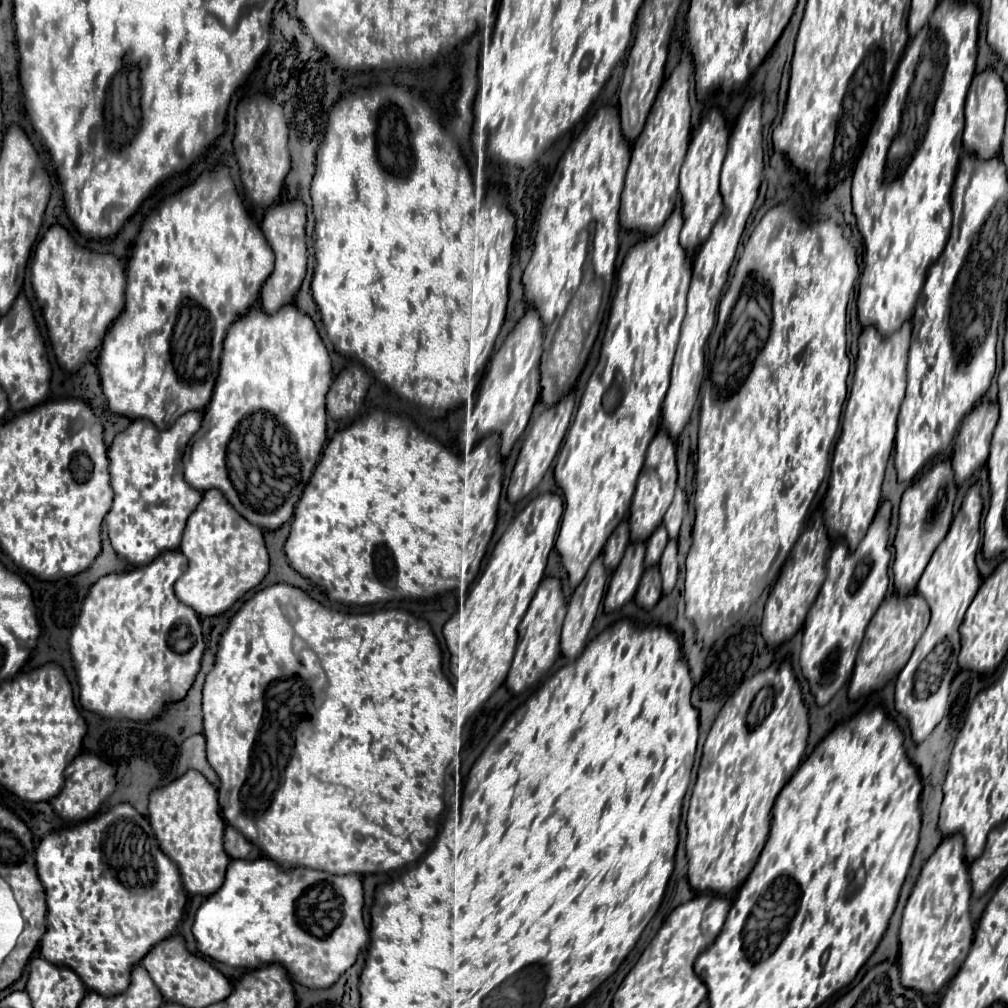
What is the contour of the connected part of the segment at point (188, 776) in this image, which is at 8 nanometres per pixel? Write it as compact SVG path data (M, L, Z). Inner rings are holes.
M187 770L183 776L149 794L149 822L159 846L175 862L191 894L209 896L221 888L231 860L223 848L225 820L219 814L217 788L199 770Z

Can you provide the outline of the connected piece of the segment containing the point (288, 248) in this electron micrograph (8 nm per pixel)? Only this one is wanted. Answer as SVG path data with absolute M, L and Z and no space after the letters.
M301 198L287 200L287 202L277 202L265 212L263 218L263 232L275 252L275 270L271 276L265 280L261 288L261 306L265 312L273 314L277 312L283 304L293 302L307 270L307 244L305 244L305 202Z

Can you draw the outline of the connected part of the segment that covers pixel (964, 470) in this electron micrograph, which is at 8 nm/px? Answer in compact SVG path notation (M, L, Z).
M981 400L971 414L965 416L953 446L953 472L955 482L965 482L977 468L987 462L989 442L993 428L999 420L999 406Z

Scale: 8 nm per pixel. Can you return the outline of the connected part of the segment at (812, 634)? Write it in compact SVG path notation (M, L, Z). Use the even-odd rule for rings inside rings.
M883 502L859 546L849 552L847 544L839 540L827 560L827 578L823 588L811 606L803 626L803 648L801 648L801 670L809 680L811 692L819 706L825 706L837 690L851 676L857 650L863 640L863 632L887 594L889 586L889 560L887 550L891 524L891 502Z

